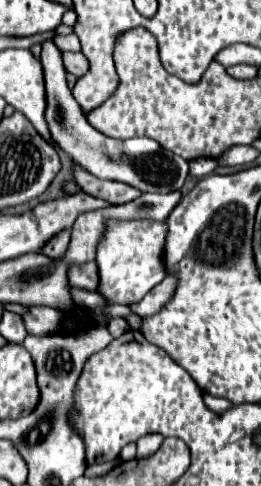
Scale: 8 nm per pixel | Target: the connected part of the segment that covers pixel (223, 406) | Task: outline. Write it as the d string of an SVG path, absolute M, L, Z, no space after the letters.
M210 394L203 395L204 404L212 410L212 412L216 412L216 414L222 414L222 412L226 412L228 408L232 408L232 403L230 400L224 400L224 398L216 398L216 396L210 396Z

